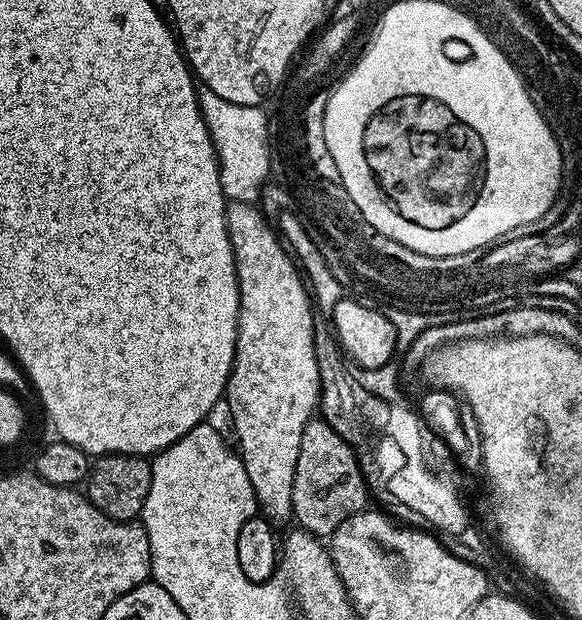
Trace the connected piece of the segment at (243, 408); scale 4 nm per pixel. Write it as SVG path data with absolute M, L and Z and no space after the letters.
M227 203L226 225L234 251L240 306L234 368L226 383L224 404L230 407L230 420L238 435L236 448L256 494L259 513L271 522L279 522L293 515L292 482L295 481L296 462L300 458L300 442L304 426L315 415L320 404L318 366L314 353L314 309L310 302L311 293L303 276L298 273L297 264L291 253L282 249L278 241L279 233L272 227L271 221L270 224L266 221L265 214L258 206Z

